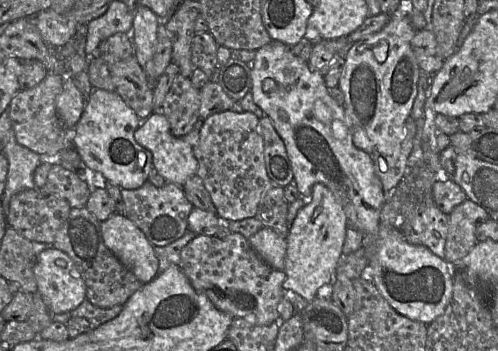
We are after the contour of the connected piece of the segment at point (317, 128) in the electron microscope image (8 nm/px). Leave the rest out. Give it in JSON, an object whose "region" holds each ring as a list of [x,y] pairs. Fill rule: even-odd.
{"region":[[[271,41],[255,52],[251,63],[253,100],[265,115],[271,118],[276,131],[284,141],[294,173],[293,182],[300,197],[310,198],[316,183],[327,186],[342,205],[349,227],[363,234],[363,246],[370,251],[367,276],[379,293],[400,315],[429,325],[444,313],[452,298],[453,267],[427,247],[409,243],[397,226],[382,226],[380,216],[387,200],[387,193],[375,173],[371,156],[354,145],[351,121],[346,117],[344,107],[330,95],[323,74],[312,70],[307,62],[291,52],[290,47],[280,42]]]}

